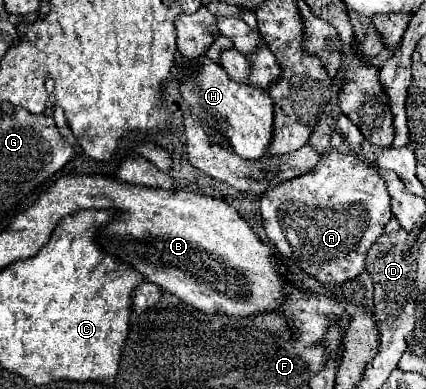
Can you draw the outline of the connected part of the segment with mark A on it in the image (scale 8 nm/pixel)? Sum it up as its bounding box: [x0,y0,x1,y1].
[260,150,392,282]

